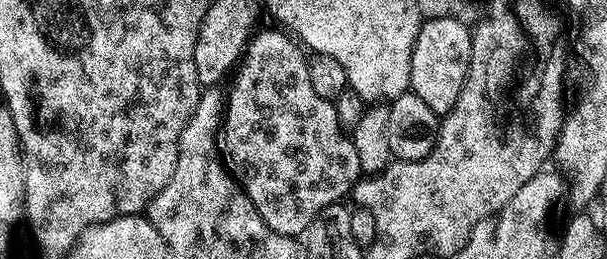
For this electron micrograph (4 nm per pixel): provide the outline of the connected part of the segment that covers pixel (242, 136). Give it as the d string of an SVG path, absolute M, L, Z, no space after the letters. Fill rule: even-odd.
M255 31L251 35L249 44L246 45L245 52L242 53L241 61L232 76L234 85L230 88L230 96L228 92L224 100L224 127L220 132L220 151L228 161L229 171L234 179L242 185L242 189L248 194L252 206L256 206L260 218L264 218L264 222L268 222L268 226L272 226L272 230L276 230L276 234L298 238L308 230L308 222L312 222L316 218L316 214L320 214L320 210L324 210L324 206L345 201L353 193L354 186L363 175L363 171L351 137L342 130L340 122L337 121L334 101L320 98L320 94L316 94L312 81L308 78L307 53L300 47L297 39L291 38L285 31L277 31Z

